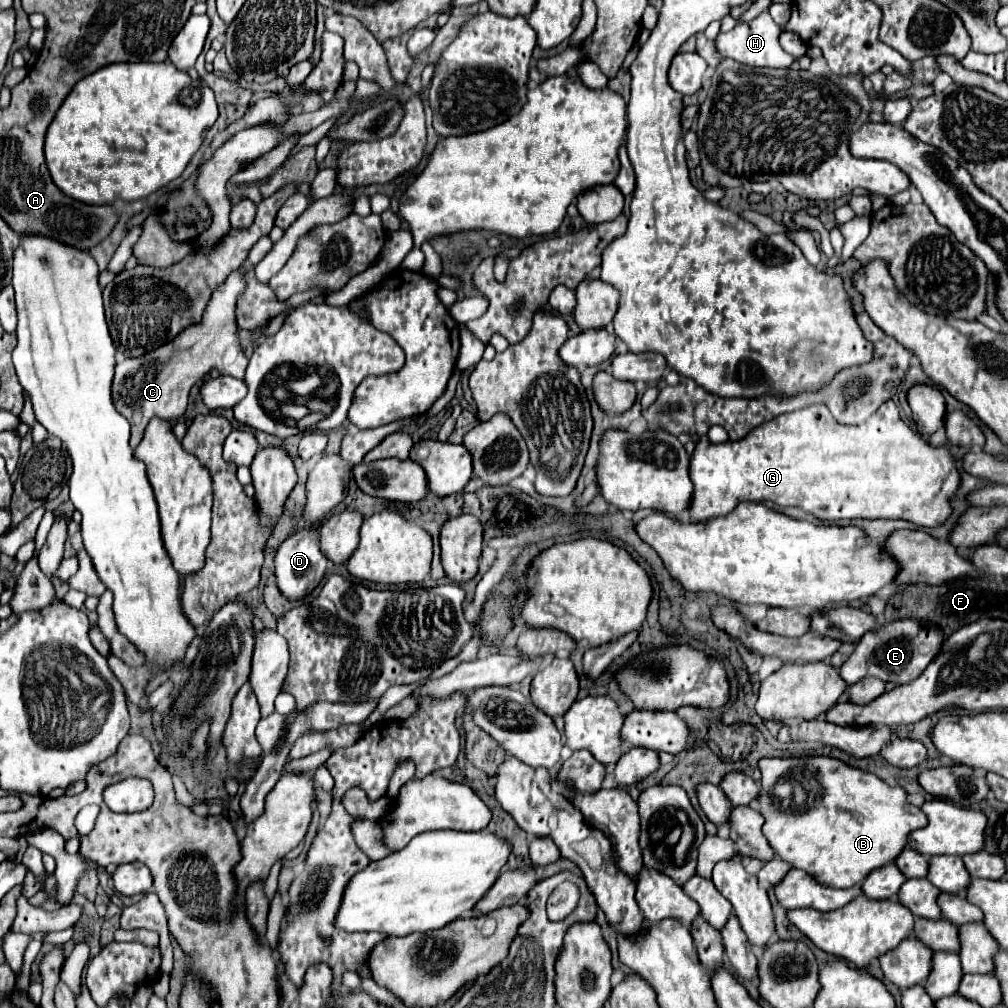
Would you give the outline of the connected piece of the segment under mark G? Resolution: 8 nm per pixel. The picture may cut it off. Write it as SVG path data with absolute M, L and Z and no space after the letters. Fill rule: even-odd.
M885 401L865 423L855 427L835 423L825 405L813 405L779 415L739 441L715 445L707 435L701 435L691 455L689 477L693 481L693 495L687 507L691 521L727 515L739 501L773 501L781 507L801 507L821 521L907 519L921 527L937 527L949 517L947 499L955 495L955 487L961 481L951 453L945 447L931 447L923 435L905 425L893 401Z

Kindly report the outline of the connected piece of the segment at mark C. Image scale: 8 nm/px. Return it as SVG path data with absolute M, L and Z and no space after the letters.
M241 265L221 285L217 285L199 323L189 325L175 339L149 351L147 355L123 359L115 365L111 397L115 409L131 423L131 441L129 441L131 449L139 445L151 417L161 417L167 421L181 417L187 409L187 397L191 387L197 381L209 377L213 369L243 379L249 359L241 349L239 329L235 321L235 305L237 299L245 293L247 287L245 275L247 267Z

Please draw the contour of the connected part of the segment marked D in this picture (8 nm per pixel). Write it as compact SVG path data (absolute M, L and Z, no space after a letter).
M301 529L299 533L287 537L275 553L275 583L277 583L277 589L289 601L303 601L323 581L325 567L327 567L327 557L321 553L317 531Z

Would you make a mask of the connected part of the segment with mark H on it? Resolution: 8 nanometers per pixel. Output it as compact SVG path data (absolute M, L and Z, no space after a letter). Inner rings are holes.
M765 11L749 23L737 23L735 29L729 33L719 33L715 39L715 45L721 55L731 57L731 59L751 65L751 67L791 67L793 57L781 49L779 33L781 33L781 27Z

